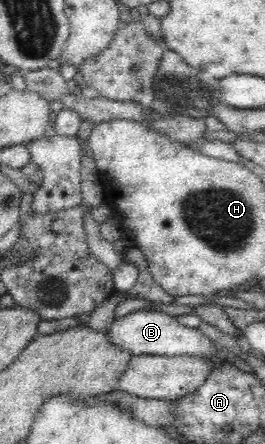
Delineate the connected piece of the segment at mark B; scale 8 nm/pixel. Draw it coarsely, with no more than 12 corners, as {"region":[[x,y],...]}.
{"region":[[136,310],[106,331],[131,355],[218,358],[198,328]]}

